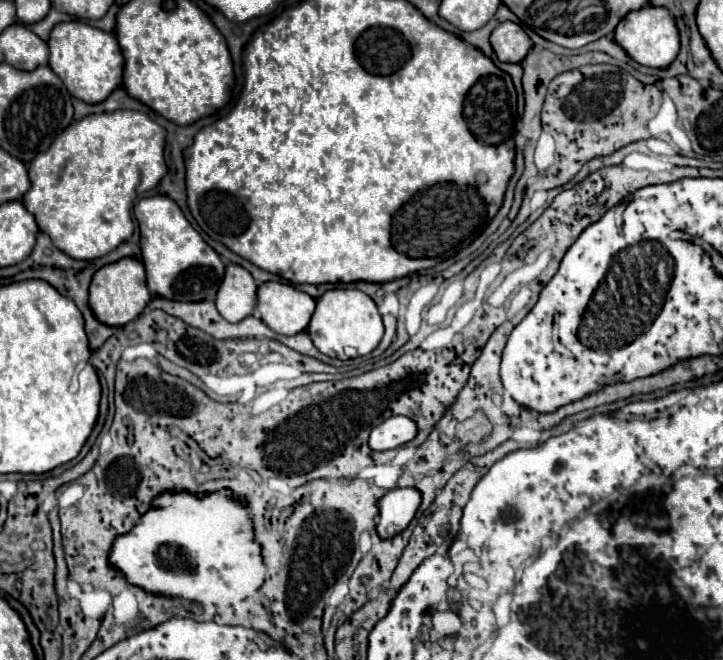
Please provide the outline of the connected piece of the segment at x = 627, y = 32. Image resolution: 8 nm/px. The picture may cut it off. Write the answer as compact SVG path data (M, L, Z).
M644 6L630 12L614 30L614 40L628 52L630 58L648 68L668 68L680 52L680 36L674 18L668 10L658 6Z

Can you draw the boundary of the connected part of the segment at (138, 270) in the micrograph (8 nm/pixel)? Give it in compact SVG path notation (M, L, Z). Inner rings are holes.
M122 258L114 264L108 264L104 268L100 268L89 286L89 306L92 312L96 314L96 318L100 322L104 322L106 326L124 326L132 320L136 320L142 310L146 308L146 304L150 302L152 294L146 286L146 274L144 274L144 266L142 262L134 260L134 258Z

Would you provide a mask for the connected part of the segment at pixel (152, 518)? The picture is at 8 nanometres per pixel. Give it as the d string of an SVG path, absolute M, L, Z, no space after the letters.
M216 492L216 494L210 494L206 498L196 498L194 494L162 494L160 498L156 498L156 502L152 502L152 510L148 510L148 514L144 514L144 518L140 518L140 522L124 536L116 538L114 546L112 546L112 554L110 554L110 564L114 568L118 568L126 580L130 584L136 584L148 592L154 592L154 594L172 594L172 596L184 596L188 600L196 600L196 602L210 602L210 604L216 604L220 608L224 606L232 606L234 602L240 602L244 598L248 598L254 590L258 590L264 582L264 564L260 562L260 548L256 546L254 542L254 534L252 534L252 524L250 524L250 518L248 518L248 512L244 508L244 504L240 500L234 500L230 496L230 492Z

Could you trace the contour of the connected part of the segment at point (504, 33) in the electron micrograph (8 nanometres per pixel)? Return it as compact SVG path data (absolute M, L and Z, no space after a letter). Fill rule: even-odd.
M502 22L500 26L496 26L490 36L490 44L500 62L516 64L520 64L532 48L532 40L528 38L528 34L514 22Z

